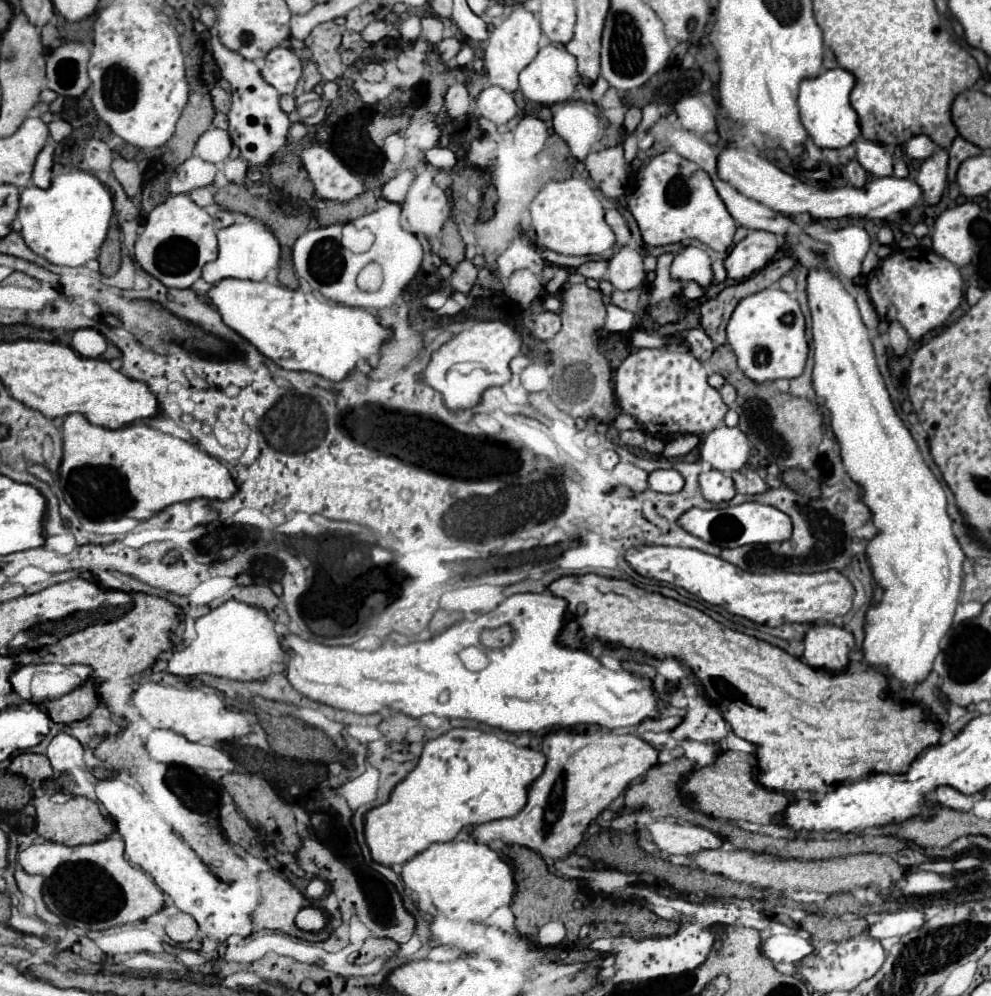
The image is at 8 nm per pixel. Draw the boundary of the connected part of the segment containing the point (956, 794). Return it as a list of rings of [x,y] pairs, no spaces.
[[[939,786],[935,790],[935,798],[941,806],[947,806],[947,808],[953,808],[953,810],[959,810],[959,812],[969,812],[971,806],[975,804],[975,794],[973,796],[967,796],[951,786]]]

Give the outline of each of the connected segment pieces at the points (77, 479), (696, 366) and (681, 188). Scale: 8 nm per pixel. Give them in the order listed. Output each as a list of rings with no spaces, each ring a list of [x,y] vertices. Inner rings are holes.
[[[81,414],[67,416],[63,424],[63,462],[59,468],[65,502],[83,518],[107,520],[129,516],[147,520],[177,502],[197,498],[229,500],[237,484],[227,466],[199,446],[135,422],[121,430],[91,424]]]
[[[641,348],[631,352],[615,372],[615,396],[623,412],[637,418],[643,432],[665,442],[675,434],[709,434],[721,424],[727,406],[719,390],[707,384],[707,370],[689,352]]]
[[[673,150],[663,152],[651,158],[643,170],[639,170],[635,188],[627,196],[627,204],[633,218],[637,220],[645,244],[667,246],[690,240],[685,246],[685,252],[675,254],[670,268],[673,279],[680,280],[683,284],[687,280],[695,280],[701,286],[711,284],[711,265],[717,259],[726,257],[729,246],[733,244],[735,222],[727,212],[723,200],[719,198],[707,172]]]

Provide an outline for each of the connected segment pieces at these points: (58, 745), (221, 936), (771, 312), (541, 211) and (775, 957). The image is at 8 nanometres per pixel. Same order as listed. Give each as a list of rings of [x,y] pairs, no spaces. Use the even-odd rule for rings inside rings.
[[[63,732],[55,736],[47,748],[47,758],[51,760],[51,766],[55,772],[85,768],[83,754],[85,754],[85,748],[81,746],[81,742]]]
[[[111,778],[101,780],[95,788],[97,798],[109,812],[109,818],[117,822],[117,832],[125,840],[125,856],[139,866],[141,870],[149,872],[155,884],[173,900],[173,904],[195,918],[199,930],[205,934],[207,940],[215,940],[217,944],[225,942],[229,936],[237,934],[247,938],[253,934],[253,912],[261,900],[259,878],[247,878],[241,882],[223,882],[219,880],[205,864],[199,860],[195,850],[185,844],[171,826],[151,810],[145,798],[139,796],[139,790],[131,784]]]
[[[765,288],[743,298],[727,324],[727,344],[733,348],[743,374],[755,382],[799,376],[809,354],[799,302],[781,288]]]
[[[583,178],[549,182],[531,202],[531,220],[539,246],[565,256],[595,256],[615,248],[615,234],[603,218],[603,204],[591,184]]]
[[[781,934],[763,942],[763,954],[773,960],[777,972],[785,976],[799,976],[794,972],[797,962],[815,954],[815,942],[811,934]]]

